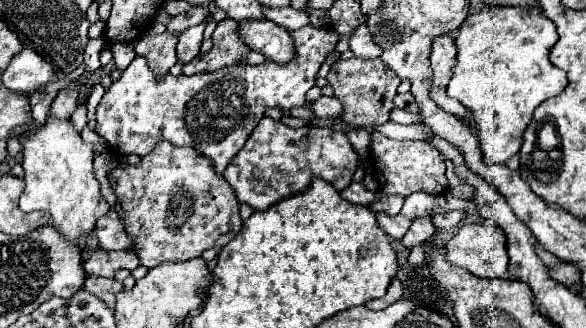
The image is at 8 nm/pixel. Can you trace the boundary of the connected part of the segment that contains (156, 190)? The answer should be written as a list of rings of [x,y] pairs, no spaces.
[[[158,141],[152,153],[140,159],[138,165],[126,165],[116,163],[108,173],[110,185],[116,193],[116,213],[124,221],[126,231],[134,237],[136,249],[134,253],[140,259],[140,265],[152,269],[160,263],[174,263],[174,261],[186,261],[200,257],[202,251],[210,247],[224,247],[228,241],[232,241],[240,229],[242,219],[238,213],[238,199],[236,193],[232,193],[232,187],[228,181],[214,173],[212,163],[196,153],[196,149],[190,147],[174,147],[170,141]]]

